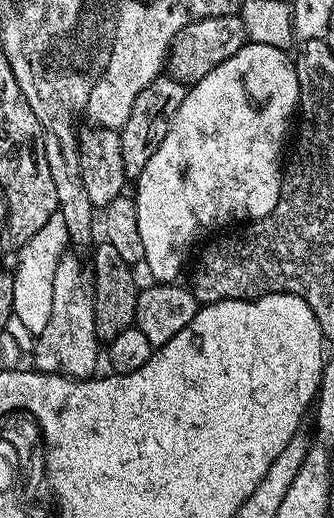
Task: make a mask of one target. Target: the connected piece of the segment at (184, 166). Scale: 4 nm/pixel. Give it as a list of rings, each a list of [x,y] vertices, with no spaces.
[[[251,41],[245,43],[242,49],[238,49],[238,53],[234,53],[234,57],[222,61],[222,65],[218,65],[218,69],[212,70],[211,73],[206,73],[206,77],[202,77],[202,81],[193,83],[188,87],[188,96],[180,103],[178,113],[172,119],[172,124],[166,133],[166,137],[162,137],[162,145],[158,145],[158,149],[154,149],[154,157],[150,157],[150,161],[146,161],[146,169],[142,169],[142,173],[134,181],[134,187],[136,187],[134,198],[136,201],[136,212],[138,213],[138,233],[140,234],[142,249],[144,250],[142,263],[143,266],[148,266],[149,273],[153,275],[151,278],[155,282],[174,283],[181,278],[179,276],[180,270],[183,269],[184,262],[187,261],[188,254],[192,251],[192,246],[199,241],[200,234],[203,231],[212,231],[215,227],[226,226],[227,223],[240,225],[248,220],[255,221],[261,219],[272,212],[274,205],[278,205],[282,182],[282,160],[285,158],[284,142],[288,139],[288,130],[291,129],[292,123],[294,127],[294,116],[297,114],[299,105],[298,73],[296,72],[293,56],[288,51],[275,48],[270,44]]]

